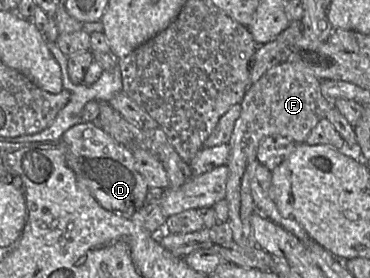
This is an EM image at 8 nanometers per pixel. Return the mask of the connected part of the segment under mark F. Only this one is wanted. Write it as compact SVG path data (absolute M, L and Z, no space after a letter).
M282 62L273 66L257 82L251 84L239 104L241 112L235 122L230 140L227 143L229 156L226 166L229 169L229 176L225 198L228 203L228 221L232 227L233 241L241 247L258 247L251 227L251 217L256 211L256 207L250 192L250 180L253 178L256 170L258 145L263 138L270 135L287 137L295 143L305 142L311 130L321 119L326 117L327 111L332 106L332 101L328 100L322 94L320 83L321 80L301 64Z

